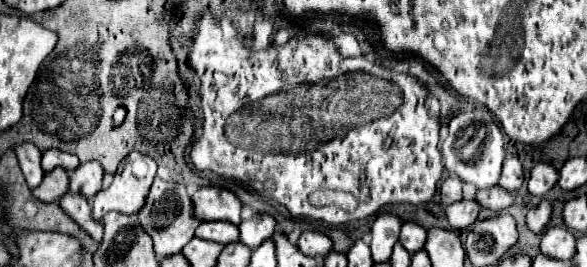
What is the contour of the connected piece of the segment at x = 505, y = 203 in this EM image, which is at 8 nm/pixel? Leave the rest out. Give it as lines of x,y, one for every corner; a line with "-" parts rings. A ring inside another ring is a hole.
497,184
497,186
489,188
489,190
479,190
479,192
475,194
475,200
477,200
483,208
489,208
489,210
493,210
493,212
501,212
501,210
505,210
505,208
509,208
509,206
513,204
515,194
511,194
511,192
507,194
507,190

